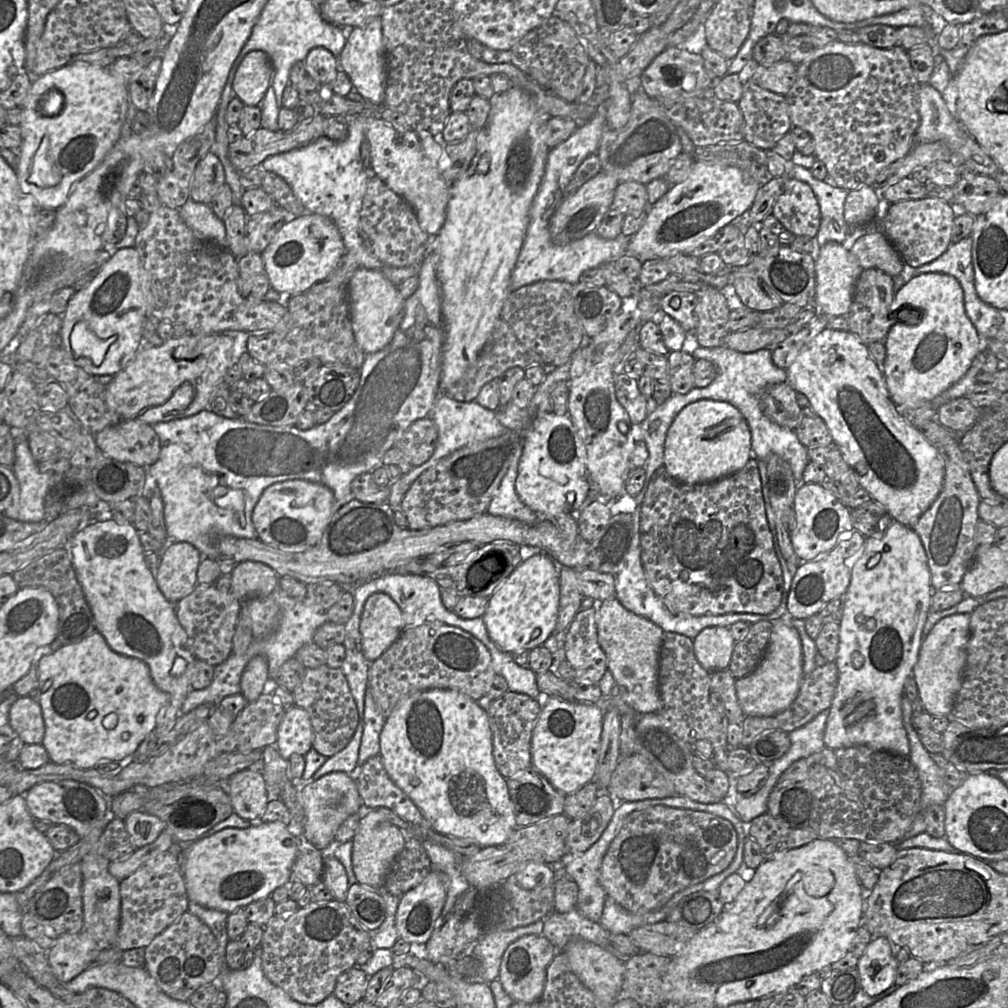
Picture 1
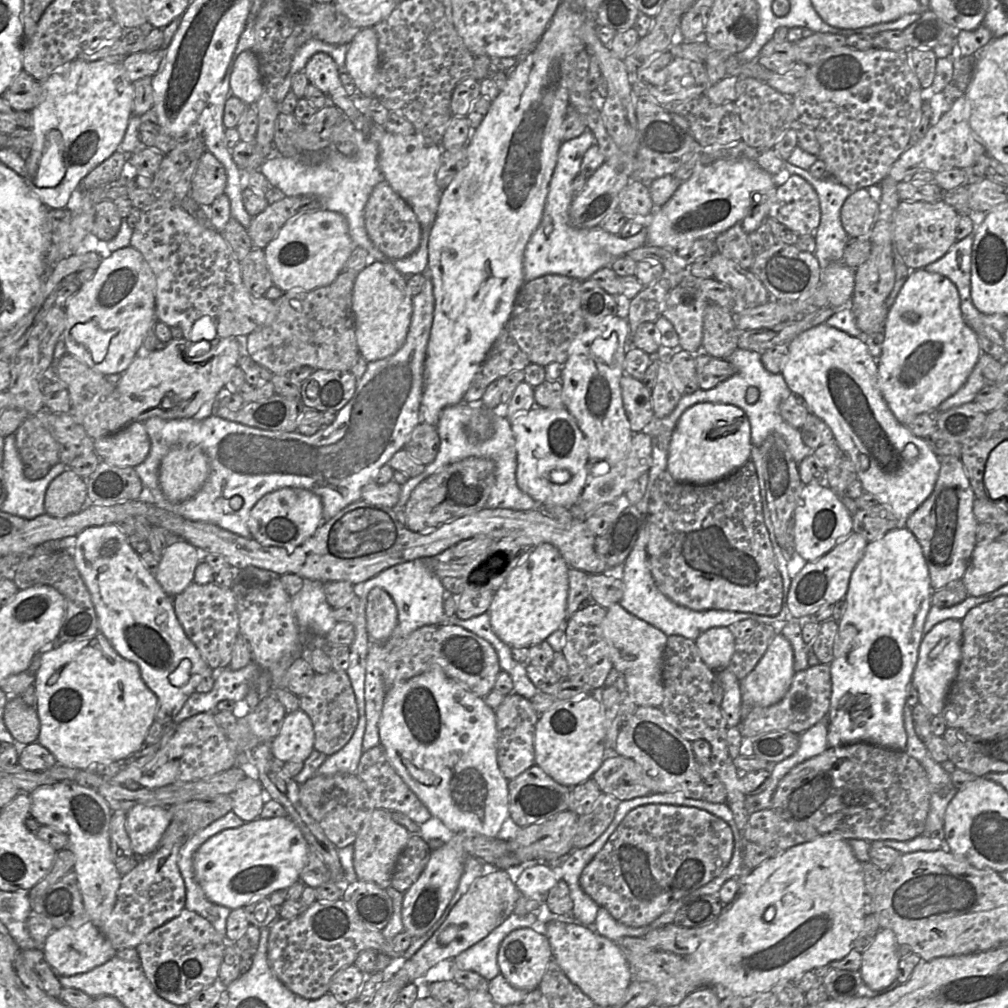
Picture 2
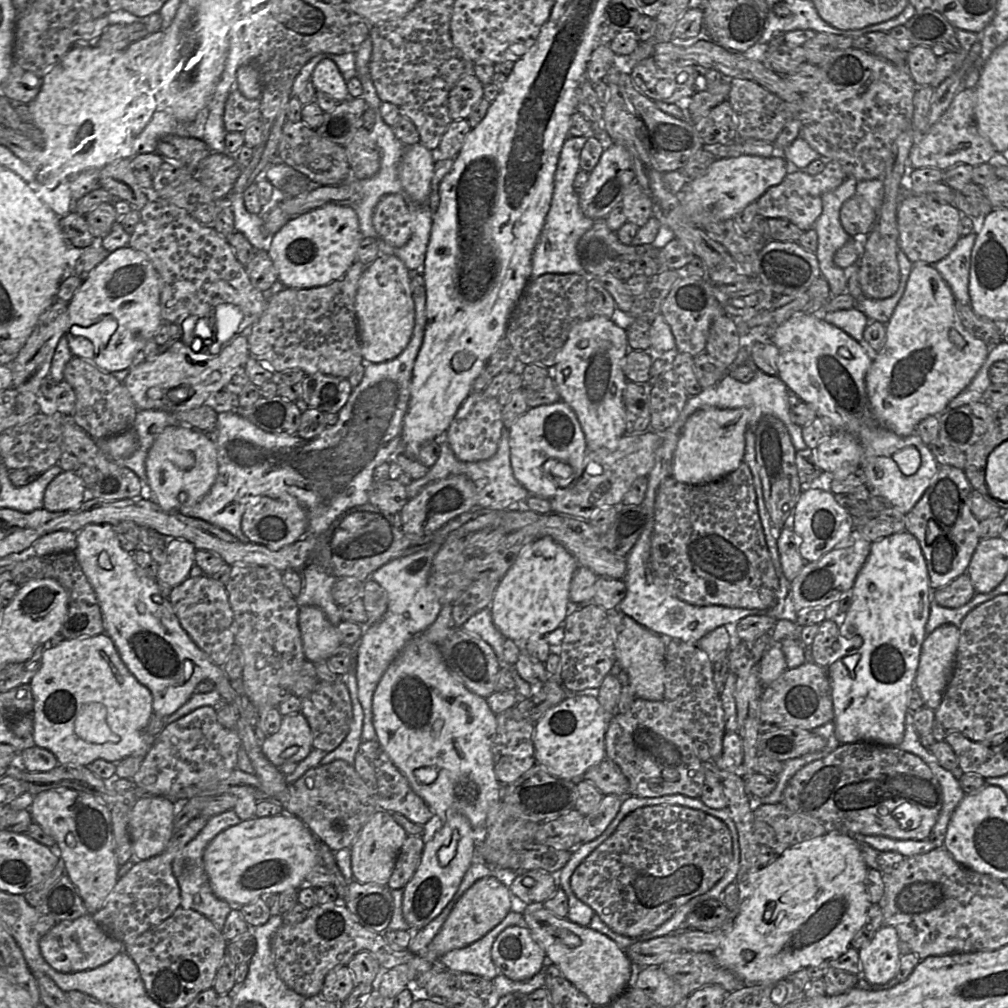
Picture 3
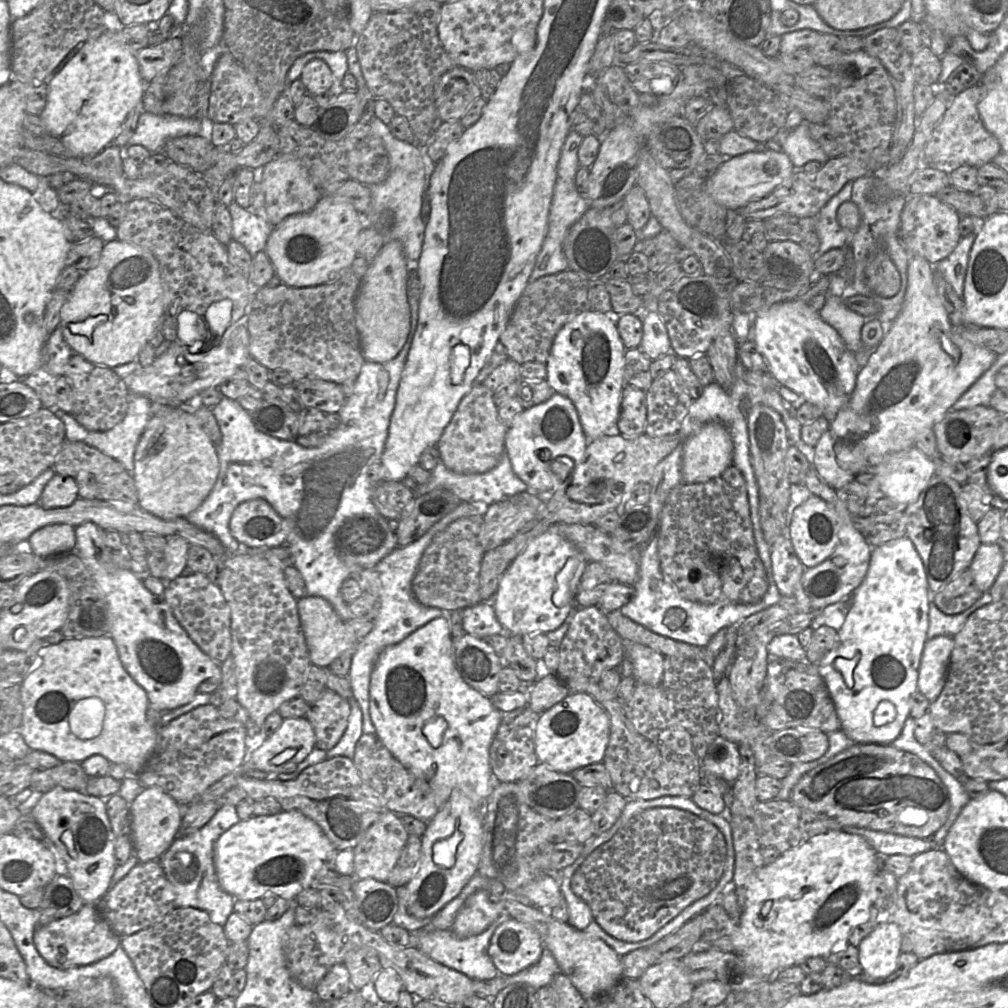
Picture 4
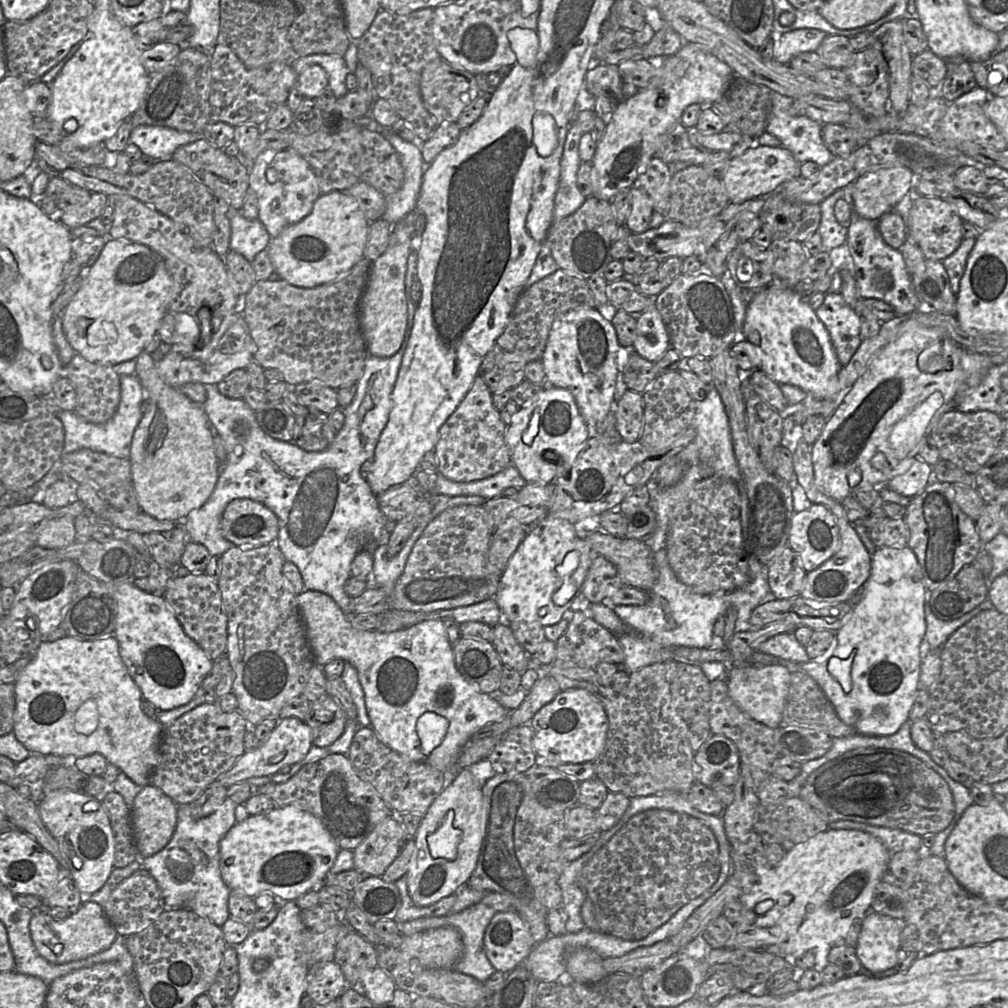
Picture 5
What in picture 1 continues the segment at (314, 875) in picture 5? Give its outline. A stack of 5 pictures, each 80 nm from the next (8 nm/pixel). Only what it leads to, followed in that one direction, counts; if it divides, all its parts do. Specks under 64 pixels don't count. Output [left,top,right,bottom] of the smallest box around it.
[182,821,297,914]

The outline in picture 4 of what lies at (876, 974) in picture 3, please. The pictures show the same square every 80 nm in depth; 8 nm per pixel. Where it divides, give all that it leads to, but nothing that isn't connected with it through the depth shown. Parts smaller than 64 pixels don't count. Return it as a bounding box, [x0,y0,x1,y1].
[858,911,901,978]

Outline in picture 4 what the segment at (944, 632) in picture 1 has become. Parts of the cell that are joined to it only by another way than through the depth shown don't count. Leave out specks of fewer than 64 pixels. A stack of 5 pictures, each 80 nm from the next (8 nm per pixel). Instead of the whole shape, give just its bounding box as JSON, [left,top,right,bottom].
[917,635,953,702]

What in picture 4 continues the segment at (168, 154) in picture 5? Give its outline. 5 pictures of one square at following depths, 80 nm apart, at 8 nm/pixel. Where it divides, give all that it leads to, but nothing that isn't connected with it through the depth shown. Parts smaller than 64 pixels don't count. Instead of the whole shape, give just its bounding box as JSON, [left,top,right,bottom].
[130,112,201,154]

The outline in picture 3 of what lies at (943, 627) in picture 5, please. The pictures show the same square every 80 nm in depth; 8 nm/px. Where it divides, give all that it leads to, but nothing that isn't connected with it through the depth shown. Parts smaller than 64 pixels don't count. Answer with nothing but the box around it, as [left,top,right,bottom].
[925,591,992,635]

